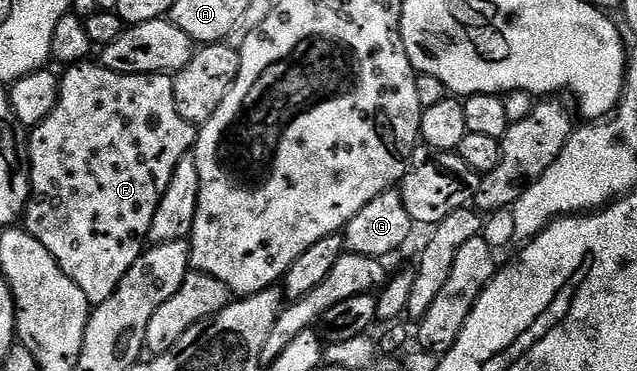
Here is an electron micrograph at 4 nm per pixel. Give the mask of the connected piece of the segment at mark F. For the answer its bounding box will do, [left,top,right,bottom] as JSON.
[24,63,199,306]

